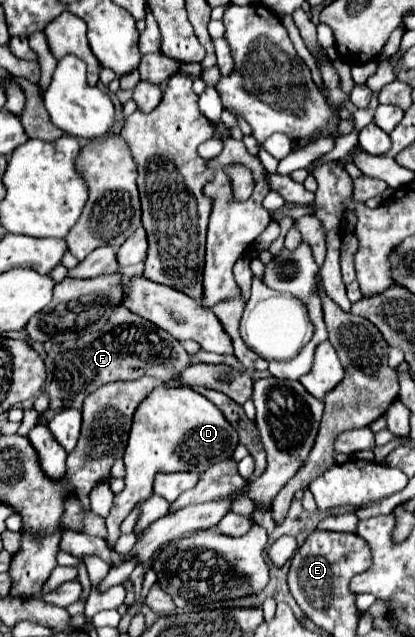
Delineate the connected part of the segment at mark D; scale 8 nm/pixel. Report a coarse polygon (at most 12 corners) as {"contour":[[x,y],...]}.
{"contour":[[165,384],[139,404],[123,456],[125,490],[107,548],[153,494],[155,474],[197,474],[239,436],[193,388]]}

